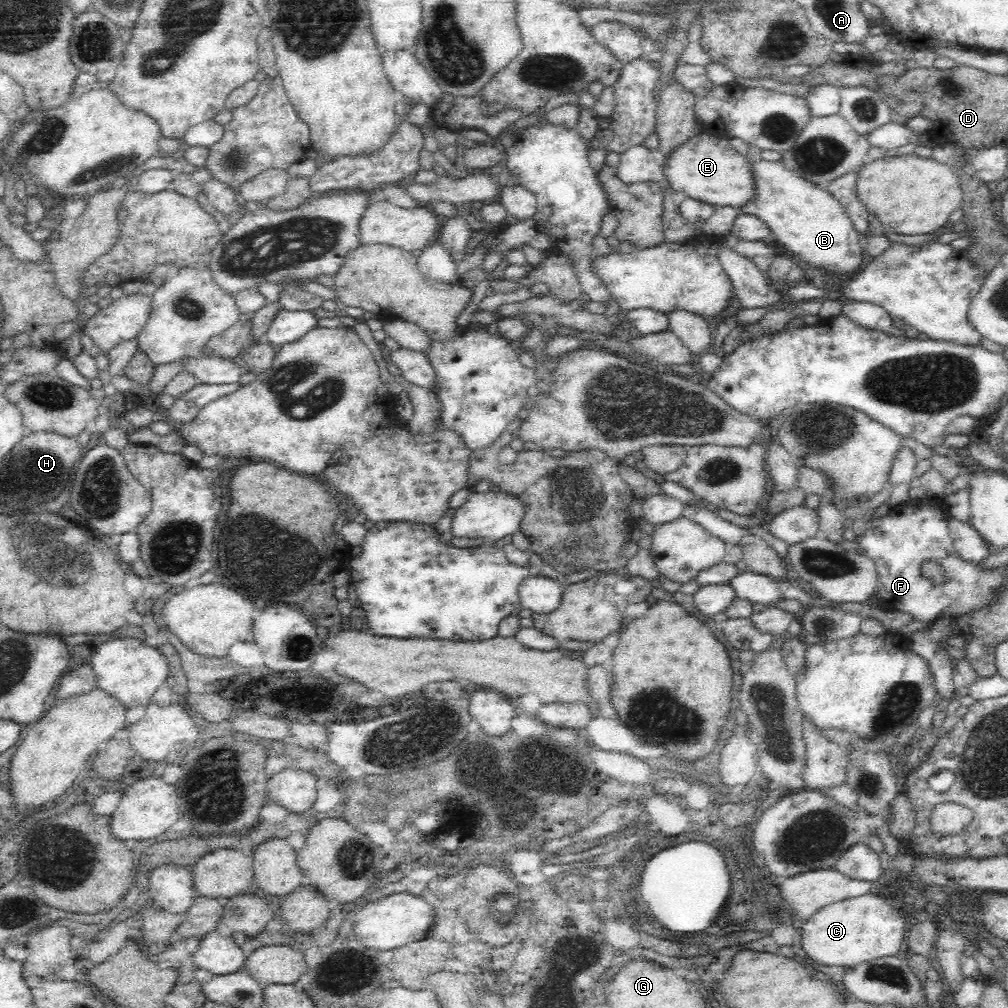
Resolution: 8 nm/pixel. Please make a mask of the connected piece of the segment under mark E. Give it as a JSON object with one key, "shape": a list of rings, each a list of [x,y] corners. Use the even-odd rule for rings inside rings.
{"shape":[[[697,133],[676,152],[672,152],[668,162],[663,162],[663,172],[674,192],[684,192],[687,197],[718,207],[730,205],[740,208],[744,204],[750,204],[758,196],[756,173],[751,159],[730,146],[724,135]]]}

